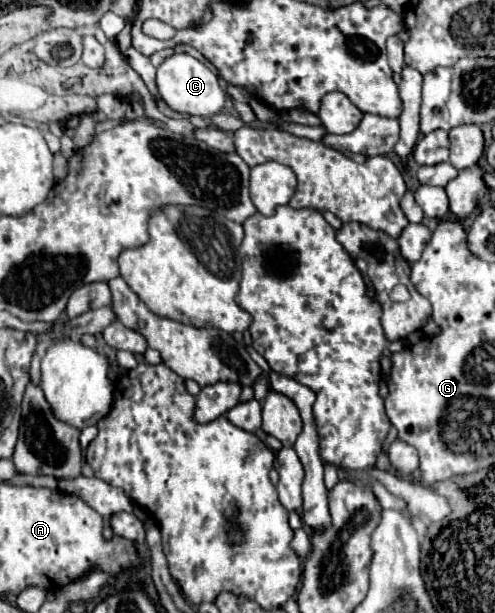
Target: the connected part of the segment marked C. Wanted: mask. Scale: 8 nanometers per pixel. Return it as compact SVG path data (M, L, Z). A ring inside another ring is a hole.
M181 53L181 55L171 55L157 67L157 87L161 99L173 109L183 115L199 115L199 117L213 117L221 113L227 93L221 89L217 75L213 69L209 69L205 63L197 61L195 57Z

